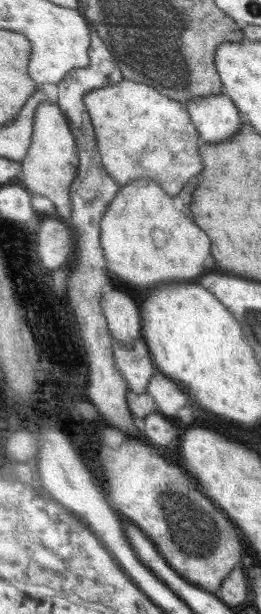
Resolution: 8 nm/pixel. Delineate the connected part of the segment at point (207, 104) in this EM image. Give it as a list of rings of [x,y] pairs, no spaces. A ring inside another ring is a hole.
[[[225,93],[193,98],[185,104],[198,127],[203,143],[222,143],[239,134],[242,117],[237,105]]]

